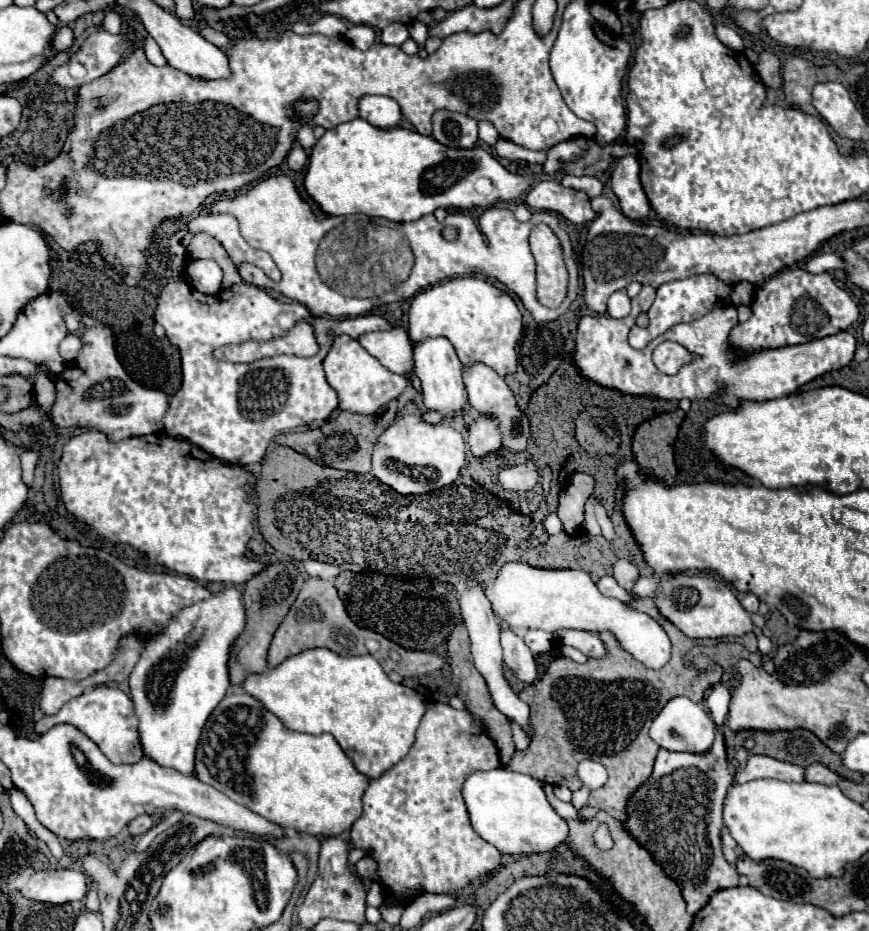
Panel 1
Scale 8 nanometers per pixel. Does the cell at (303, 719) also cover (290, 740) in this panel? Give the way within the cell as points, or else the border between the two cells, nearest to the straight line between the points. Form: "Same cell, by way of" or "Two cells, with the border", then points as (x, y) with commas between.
Two cells, with the border (253, 697), (259, 700), (269, 712), (275, 714), (291, 730), (314, 735), (332, 734), (346, 755)

